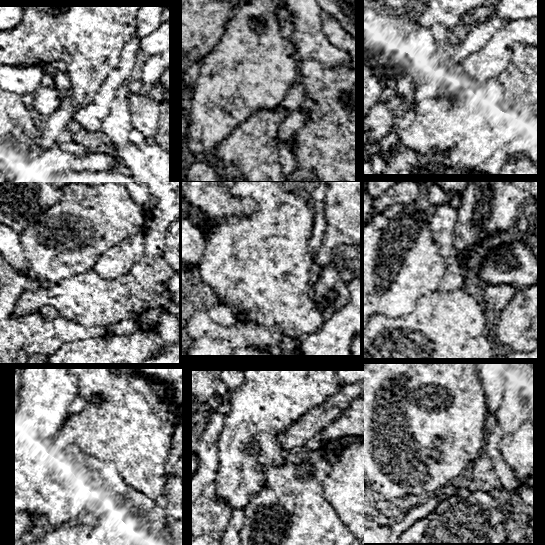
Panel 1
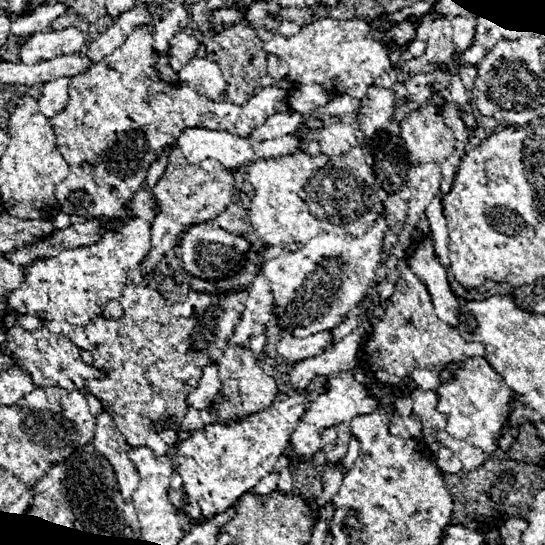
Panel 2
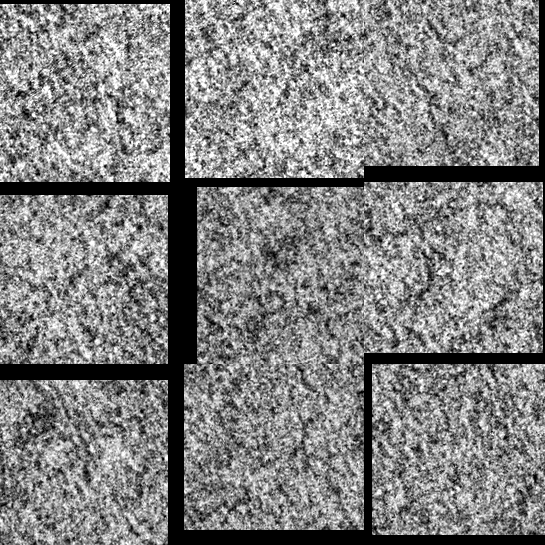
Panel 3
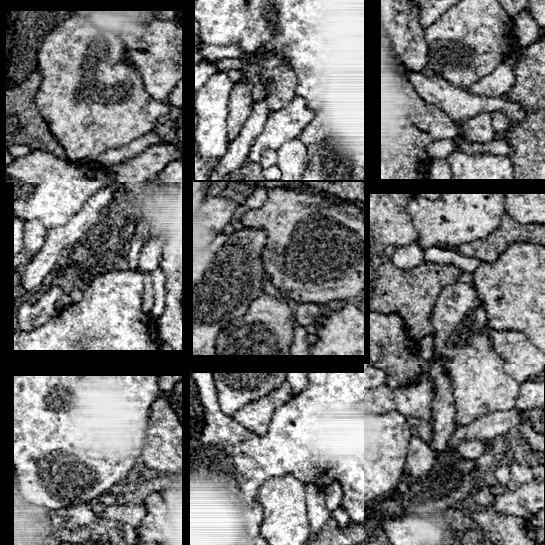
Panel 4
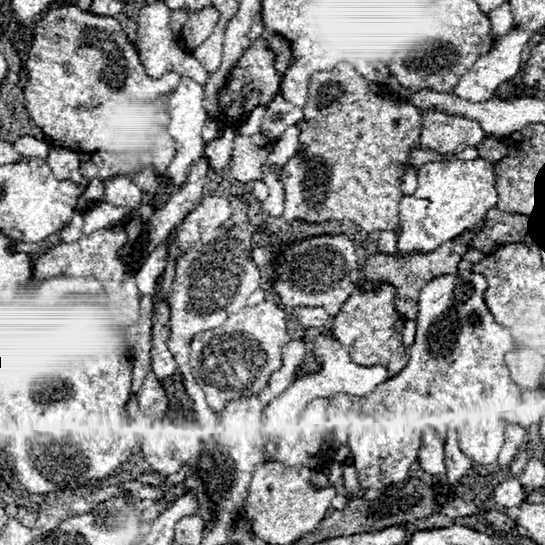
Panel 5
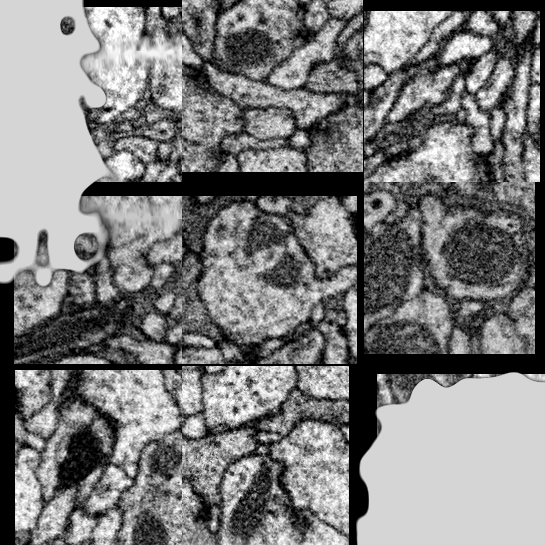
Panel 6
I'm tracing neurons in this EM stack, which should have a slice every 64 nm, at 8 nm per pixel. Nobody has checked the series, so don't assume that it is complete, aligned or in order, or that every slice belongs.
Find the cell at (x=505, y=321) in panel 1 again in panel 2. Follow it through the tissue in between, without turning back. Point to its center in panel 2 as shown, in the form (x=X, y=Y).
(x=187, y=193)

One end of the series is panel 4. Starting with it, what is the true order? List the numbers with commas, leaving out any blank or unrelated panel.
4, 6, 5, 3, 2, 1

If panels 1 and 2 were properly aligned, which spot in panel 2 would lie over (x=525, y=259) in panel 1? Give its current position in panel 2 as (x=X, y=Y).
(x=190, y=248)

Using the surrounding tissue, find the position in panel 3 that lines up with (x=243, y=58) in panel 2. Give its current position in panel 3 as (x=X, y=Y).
(x=70, y=172)

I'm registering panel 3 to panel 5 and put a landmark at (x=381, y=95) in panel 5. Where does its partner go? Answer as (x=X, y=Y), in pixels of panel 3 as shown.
(x=450, y=150)

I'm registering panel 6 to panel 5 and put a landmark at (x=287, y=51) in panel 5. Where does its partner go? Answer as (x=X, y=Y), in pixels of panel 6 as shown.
(x=120, y=420)

